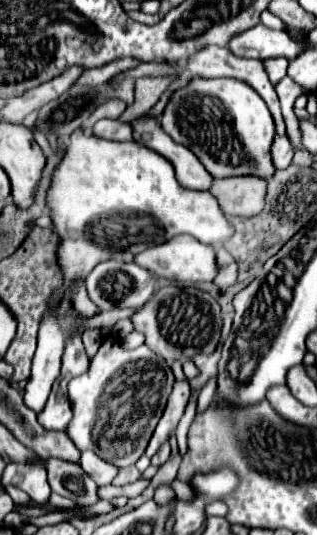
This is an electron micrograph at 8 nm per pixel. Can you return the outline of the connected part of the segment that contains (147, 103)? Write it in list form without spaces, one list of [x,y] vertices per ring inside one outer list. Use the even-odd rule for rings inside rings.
[[[165,76],[165,78],[139,78],[135,82],[135,102],[119,116],[119,120],[131,122],[133,118],[143,114],[145,110],[153,108],[157,104],[157,100],[161,98],[161,94],[167,90],[171,80],[173,78],[169,78],[169,76]]]

